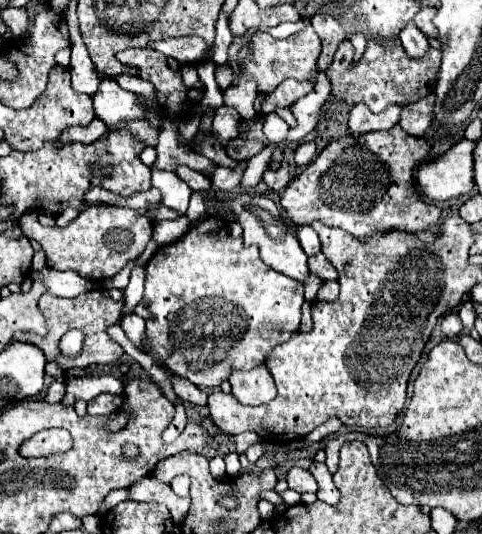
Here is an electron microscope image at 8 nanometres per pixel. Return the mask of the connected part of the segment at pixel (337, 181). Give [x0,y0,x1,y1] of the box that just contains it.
[280,126,440,242]

